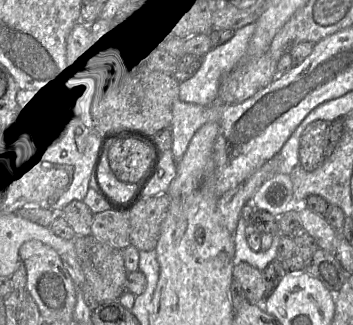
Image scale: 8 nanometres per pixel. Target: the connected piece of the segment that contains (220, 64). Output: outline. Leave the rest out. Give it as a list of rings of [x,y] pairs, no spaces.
[[[255,23],[245,25],[235,31],[226,43],[211,48],[203,55],[199,70],[179,84],[179,100],[197,105],[218,102],[221,79],[247,57],[248,45],[255,29]]]

